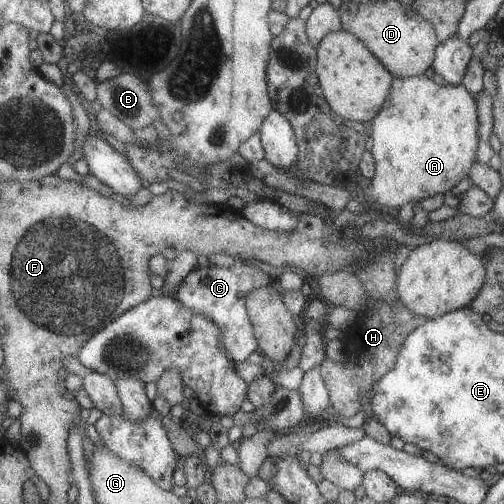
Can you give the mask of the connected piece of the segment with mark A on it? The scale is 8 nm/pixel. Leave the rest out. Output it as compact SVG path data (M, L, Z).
M424 75L395 78L391 82L387 100L371 120L367 150L374 161L374 176L366 188L356 185L347 190L350 195L348 200L374 202L385 211L389 208L401 208L409 203L416 204L433 195L445 194L468 176L468 170L477 161L478 126L476 100L462 83L440 86Z

